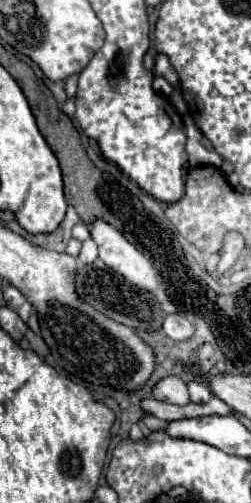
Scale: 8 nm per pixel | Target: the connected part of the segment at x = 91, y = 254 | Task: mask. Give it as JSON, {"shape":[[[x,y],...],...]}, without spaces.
{"shape":[[[88,238],[88,240],[84,242],[84,246],[82,246],[82,252],[80,252],[78,260],[80,260],[82,264],[92,264],[96,258],[98,258],[98,246],[96,246],[96,242],[94,242],[92,238]]]}

